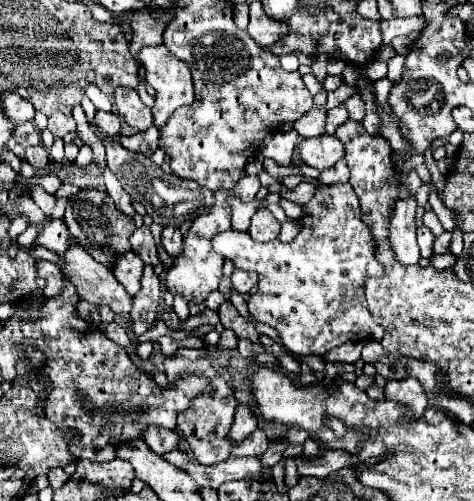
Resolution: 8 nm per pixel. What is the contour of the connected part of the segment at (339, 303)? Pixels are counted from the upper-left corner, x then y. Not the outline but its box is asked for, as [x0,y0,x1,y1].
[215,183,383,355]

